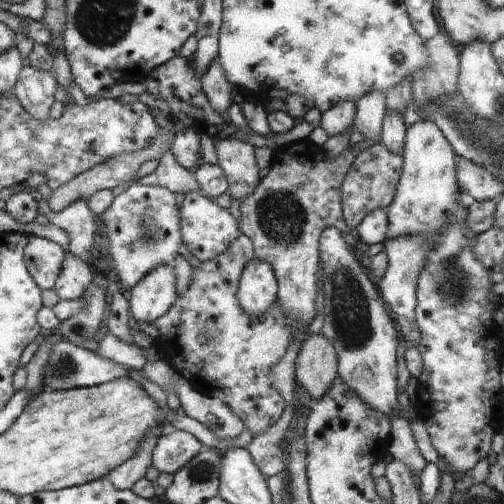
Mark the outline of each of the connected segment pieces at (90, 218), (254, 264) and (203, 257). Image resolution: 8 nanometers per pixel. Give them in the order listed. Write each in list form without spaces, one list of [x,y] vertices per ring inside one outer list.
[[[77,200],[61,213],[55,213],[47,203],[41,203],[43,215],[67,232],[70,239],[70,254],[76,255],[82,262],[91,266],[93,262],[93,246],[99,234],[99,216],[95,215],[87,205],[86,200]]]
[[[253,259],[243,268],[237,284],[237,300],[250,318],[268,312],[276,300],[276,281],[267,264]]]
[[[189,192],[182,196],[182,230],[188,251],[201,263],[211,261],[220,254],[226,252],[228,246],[232,244],[241,234],[238,231],[238,224],[232,218],[228,210],[219,207],[211,199],[199,196],[197,192]]]

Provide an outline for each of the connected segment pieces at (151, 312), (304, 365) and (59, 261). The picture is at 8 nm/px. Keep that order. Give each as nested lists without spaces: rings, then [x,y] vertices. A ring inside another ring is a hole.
[[[171,265],[158,267],[130,291],[129,310],[136,321],[153,325],[178,301],[176,275],[172,268]]]
[[[307,334],[301,342],[294,363],[294,382],[301,386],[312,401],[328,392],[336,372],[336,355],[321,334]]]
[[[33,236],[26,249],[26,266],[42,291],[55,289],[66,262],[63,246]]]

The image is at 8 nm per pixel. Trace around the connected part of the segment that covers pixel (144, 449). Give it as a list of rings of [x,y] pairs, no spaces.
[[[159,428],[152,431],[146,440],[140,444],[138,454],[122,466],[115,468],[108,477],[118,490],[132,490],[133,486],[145,478],[149,466],[153,465],[152,455],[158,444],[159,438],[163,434],[163,429]]]

